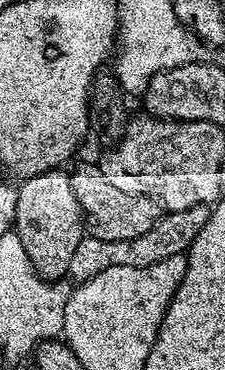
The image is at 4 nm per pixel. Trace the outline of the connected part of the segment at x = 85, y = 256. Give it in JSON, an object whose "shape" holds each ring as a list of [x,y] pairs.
{"shape":[[[209,206],[186,207],[186,211],[165,212],[146,235],[138,235],[133,241],[103,241],[97,237],[84,236],[78,243],[74,256],[70,259],[68,277],[73,282],[89,281],[101,271],[110,267],[150,267],[162,263],[162,259],[170,259],[170,255],[187,254],[194,243],[198,231],[208,221]]]}

